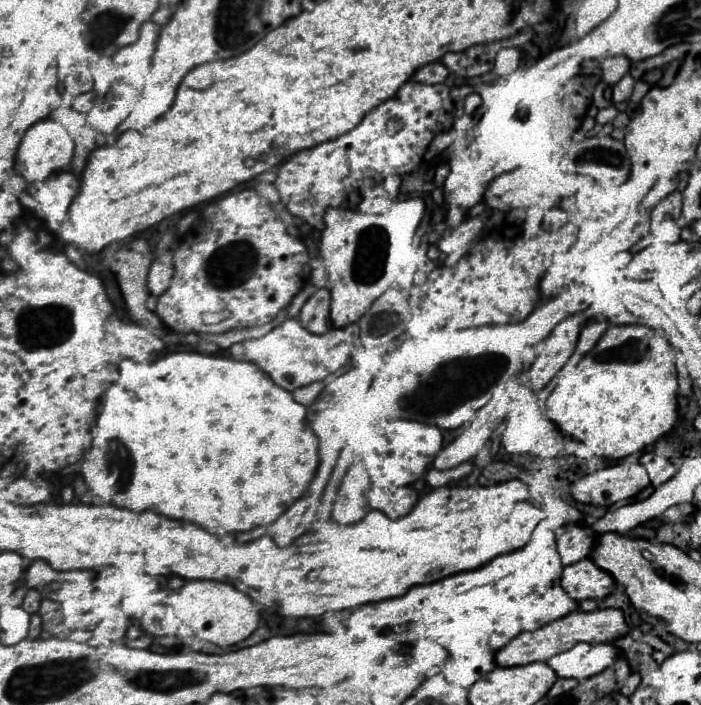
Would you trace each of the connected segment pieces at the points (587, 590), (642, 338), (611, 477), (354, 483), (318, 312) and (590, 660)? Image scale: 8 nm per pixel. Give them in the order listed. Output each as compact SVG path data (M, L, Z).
M586 557L574 565L564 567L562 587L576 601L584 599L600 601L614 591L616 581L608 571L596 567L596 563L590 557Z
M610 325L576 369L556 383L546 401L546 415L566 435L592 441L594 455L618 461L672 429L678 417L676 391L674 355L668 355L664 337L644 325Z
M622 461L572 481L568 495L584 505L610 507L618 501L632 499L646 485L650 485L646 469L640 463Z
M352 467L338 489L338 497L334 501L332 519L340 525L348 525L360 521L368 513L368 473L364 469Z
M318 289L304 303L298 319L310 333L326 333L328 329L332 329L332 321L330 321L330 291L328 289Z
M578 643L570 651L552 657L548 665L558 673L558 677L588 679L608 669L618 657L622 657L622 651L612 643Z

